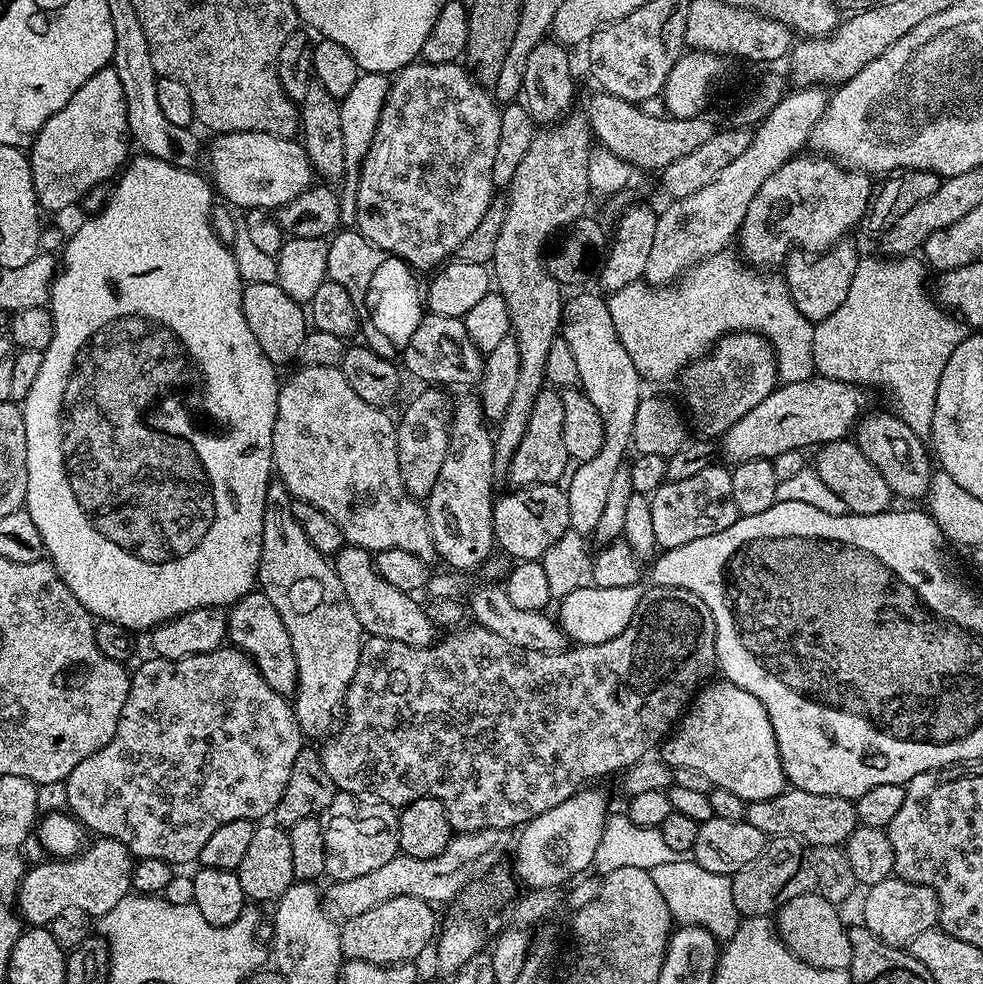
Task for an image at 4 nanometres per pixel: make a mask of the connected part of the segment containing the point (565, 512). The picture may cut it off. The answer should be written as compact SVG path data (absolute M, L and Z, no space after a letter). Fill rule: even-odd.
M559 483L555 484L532 484L529 488L516 488L508 490L504 497L497 499L492 506L492 538L495 547L499 549L505 557L513 561L539 560L570 530L570 509L567 501L565 489Z

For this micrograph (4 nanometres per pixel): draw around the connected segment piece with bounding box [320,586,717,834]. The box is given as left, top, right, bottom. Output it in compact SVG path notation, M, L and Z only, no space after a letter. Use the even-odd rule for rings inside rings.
M652 586L649 589L649 592L645 591L636 603L636 612L630 618L626 630L622 630L622 634L606 642L572 646L563 652L539 652L514 646L514 642L506 642L506 638L498 638L498 634L486 630L481 624L475 622L449 631L445 635L448 636L445 640L444 637L437 639L436 643L428 648L415 648L406 646L406 642L368 636L360 651L358 670L354 670L354 678L344 695L342 723L335 729L334 734L323 741L325 744L320 757L326 766L326 774L330 774L337 790L367 794L369 797L381 800L384 804L392 805L397 810L418 798L427 796L434 798L442 802L453 833L459 834L487 828L519 829L528 821L538 818L538 814L546 814L546 810L554 810L558 802L566 802L566 798L570 798L581 788L596 782L599 776L606 776L610 772L623 773L625 768L645 759L651 753L648 751L656 743L657 747L673 731L674 725L689 707L698 689L711 677L708 675L711 674L712 668L714 672L717 667L716 627L706 602L702 602L702 598L698 598L698 594L690 590L670 586L661 588ZM614 654L616 654L616 686L614 686ZM632 672L644 672L644 684L636 684L636 676L632 676Z

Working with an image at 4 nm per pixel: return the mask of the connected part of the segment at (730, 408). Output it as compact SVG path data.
M756 332L728 333L680 375L684 402L706 438L721 437L734 422L754 410L778 386L778 379L772 344Z

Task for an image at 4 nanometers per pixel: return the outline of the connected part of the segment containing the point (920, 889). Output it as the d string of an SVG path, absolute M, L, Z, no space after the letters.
M893 874L882 882L871 885L864 896L863 927L870 929L882 942L897 946L911 945L918 934L937 927L940 918L940 903L936 892L925 884L901 880Z

